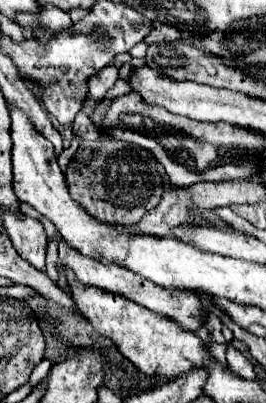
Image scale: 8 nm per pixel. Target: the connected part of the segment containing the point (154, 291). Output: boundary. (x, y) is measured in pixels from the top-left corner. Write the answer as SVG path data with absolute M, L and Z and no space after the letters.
M63 240L58 241L58 257L60 257L58 263L62 267L74 269L78 281L82 281L84 285L94 285L94 287L106 289L110 293L122 293L124 297L130 297L132 301L138 301L138 305L174 319L178 325L182 325L186 331L192 331L192 333L196 333L204 325L202 317L208 315L208 309L202 305L202 299L200 299L198 293L186 293L186 291L178 291L178 289L164 289L160 285L154 285L152 281L146 281L144 277L134 277L134 273L126 273L126 269L118 269L114 265L102 265L100 261L90 261L88 257L82 257L76 249L68 247Z

